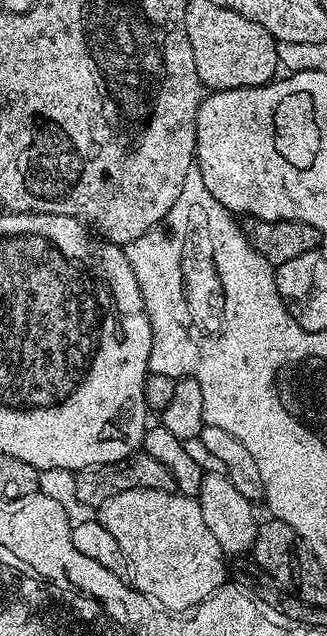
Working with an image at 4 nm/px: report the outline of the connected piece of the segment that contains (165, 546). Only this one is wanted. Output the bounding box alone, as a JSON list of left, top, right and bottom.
[98,490,229,613]

